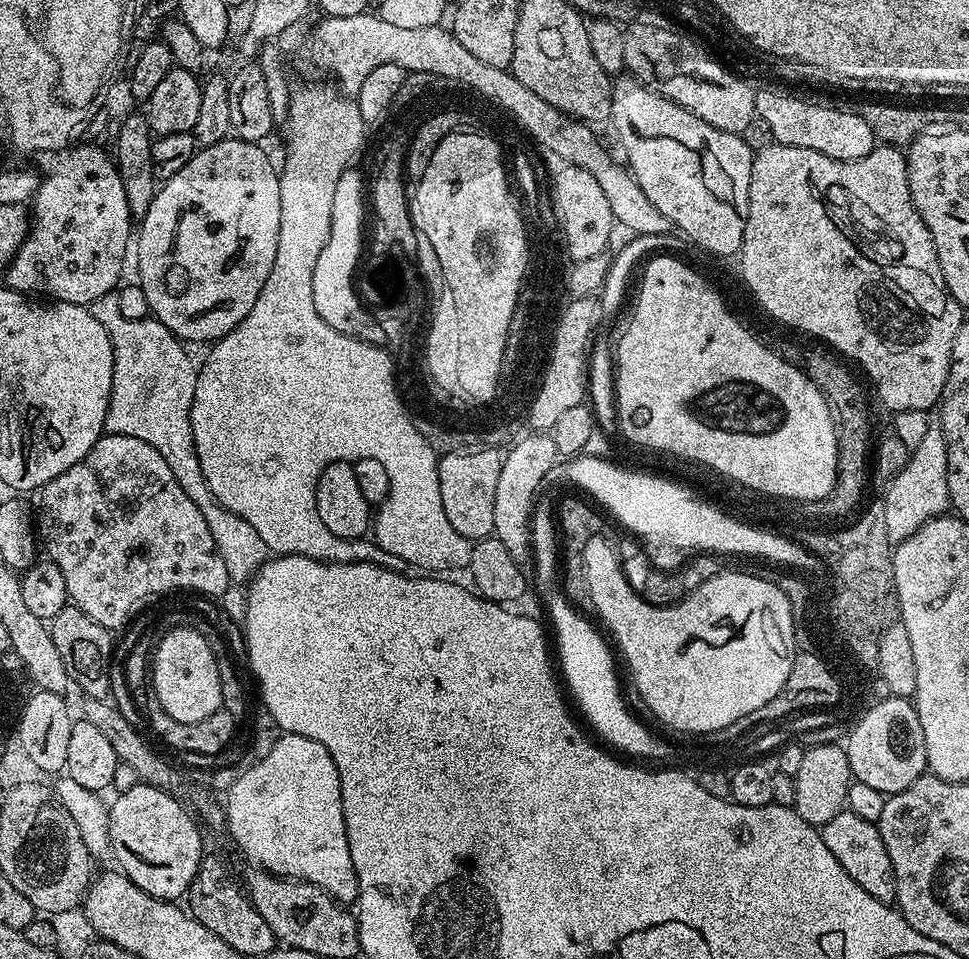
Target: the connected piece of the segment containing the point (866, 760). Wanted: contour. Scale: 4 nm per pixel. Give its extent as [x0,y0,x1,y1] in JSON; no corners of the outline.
[846,695,928,794]

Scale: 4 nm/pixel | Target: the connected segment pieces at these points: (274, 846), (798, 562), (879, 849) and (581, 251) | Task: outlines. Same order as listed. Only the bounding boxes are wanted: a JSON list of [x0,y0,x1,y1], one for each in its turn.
[[226,734,360,906],[564,455,820,572],[820,810,896,904],[550,168,614,261]]

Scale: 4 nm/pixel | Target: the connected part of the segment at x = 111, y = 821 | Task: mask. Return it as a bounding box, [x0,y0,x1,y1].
[108,782,206,901]

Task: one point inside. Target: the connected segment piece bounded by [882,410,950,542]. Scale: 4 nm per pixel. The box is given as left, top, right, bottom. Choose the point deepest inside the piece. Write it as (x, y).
(920, 494)

